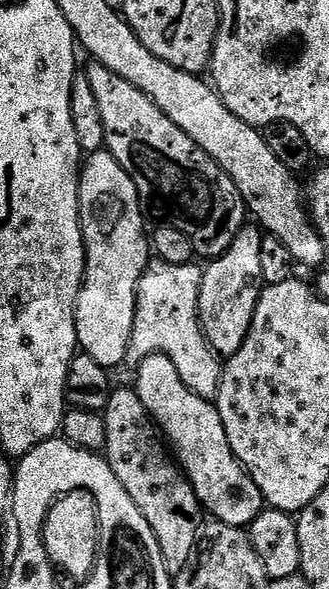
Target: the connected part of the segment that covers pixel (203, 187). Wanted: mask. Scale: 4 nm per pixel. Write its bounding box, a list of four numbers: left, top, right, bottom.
[86,63,246,259]

